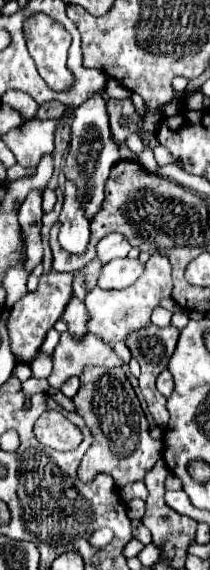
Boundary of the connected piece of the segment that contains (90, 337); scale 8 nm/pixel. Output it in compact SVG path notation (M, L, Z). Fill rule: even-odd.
M68 332L62 334L56 350L54 350L54 370L48 376L50 388L62 388L62 384L72 378L80 376L84 366L124 366L124 360L112 350L110 344L102 342L94 334L86 334L80 340L74 340Z

